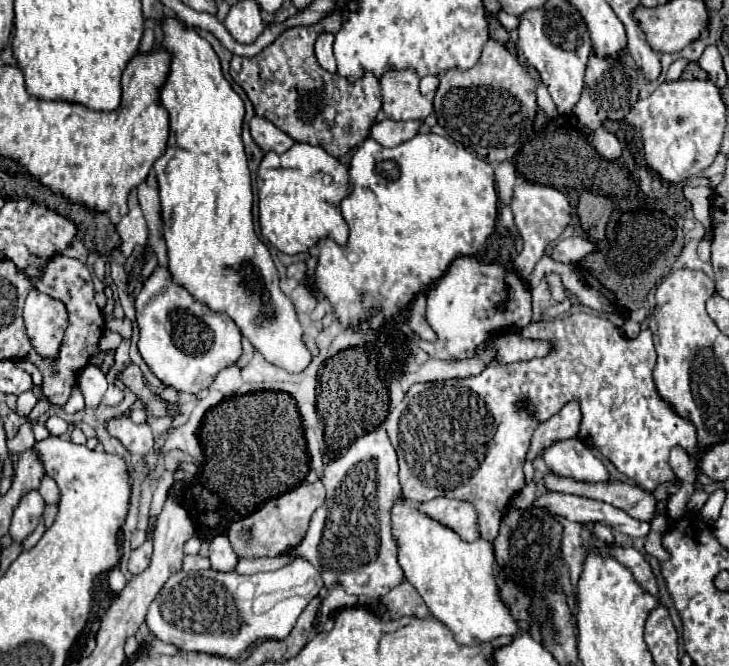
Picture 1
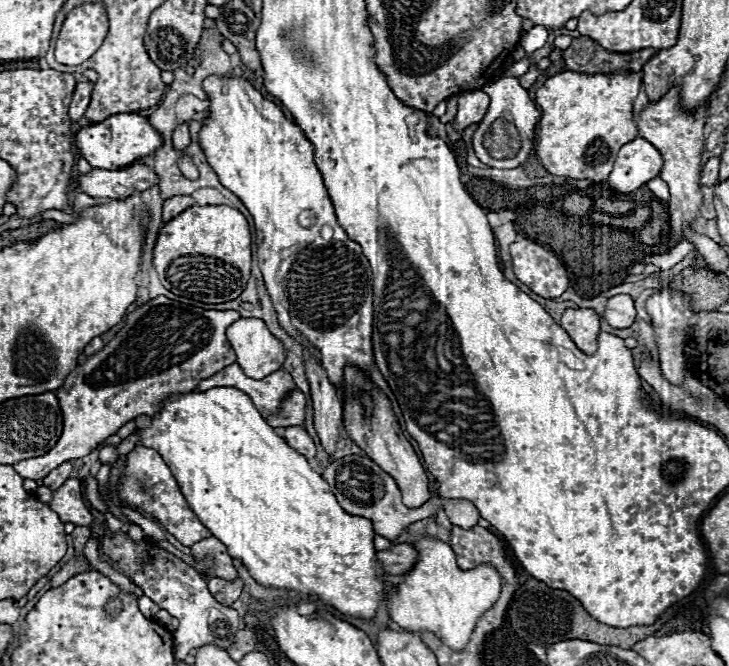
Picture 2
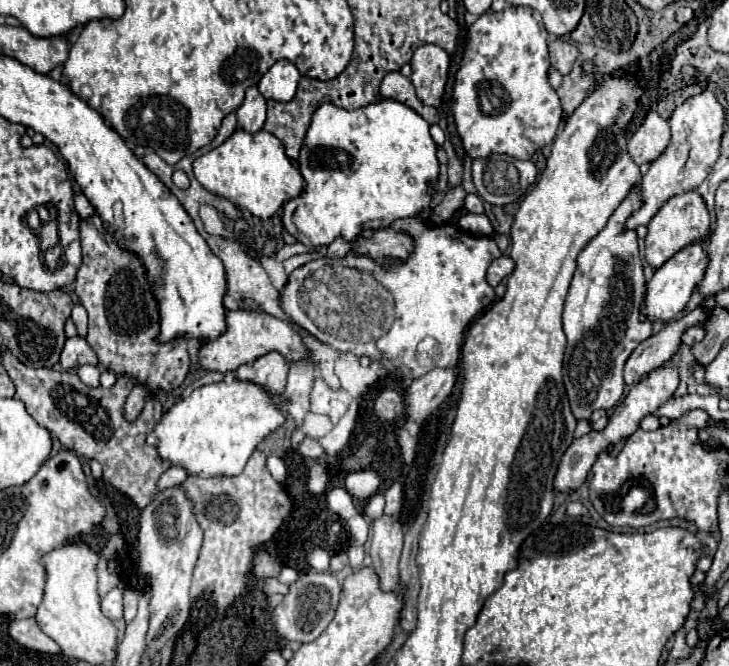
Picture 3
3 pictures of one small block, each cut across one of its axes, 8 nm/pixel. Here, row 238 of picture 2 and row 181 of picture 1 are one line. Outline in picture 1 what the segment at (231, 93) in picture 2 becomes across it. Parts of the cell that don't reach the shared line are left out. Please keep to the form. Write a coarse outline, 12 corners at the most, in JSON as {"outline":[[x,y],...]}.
{"outline":[[296,142],[258,168],[262,236],[346,246],[348,166]]}

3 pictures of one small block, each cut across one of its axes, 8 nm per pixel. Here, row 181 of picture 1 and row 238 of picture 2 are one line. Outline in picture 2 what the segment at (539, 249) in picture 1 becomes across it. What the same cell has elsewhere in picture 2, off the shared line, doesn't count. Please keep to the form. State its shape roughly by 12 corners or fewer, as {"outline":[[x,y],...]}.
{"outline":[[528,238],[510,244],[516,278],[542,298],[568,288],[552,250]]}

